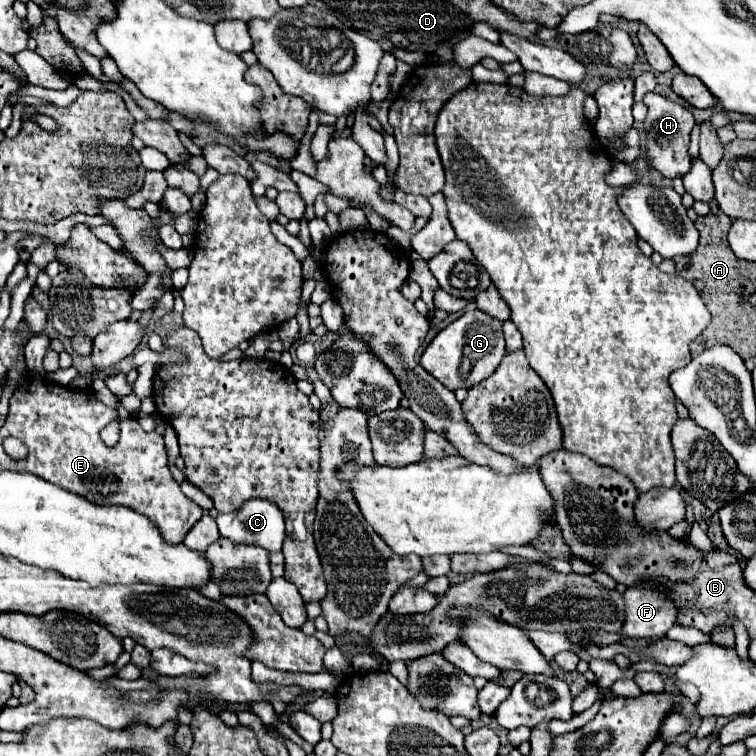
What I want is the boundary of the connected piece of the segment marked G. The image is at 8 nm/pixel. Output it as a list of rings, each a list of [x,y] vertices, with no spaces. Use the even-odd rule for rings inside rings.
[[[474,309],[474,311],[466,311],[458,321],[450,323],[432,339],[432,343],[422,353],[420,365],[432,377],[436,377],[444,387],[456,391],[460,387],[470,389],[482,379],[490,377],[494,369],[500,365],[504,355],[506,355],[506,347],[504,347],[502,323],[486,315],[484,311]],[[460,359],[462,359],[462,379],[460,379]]]

